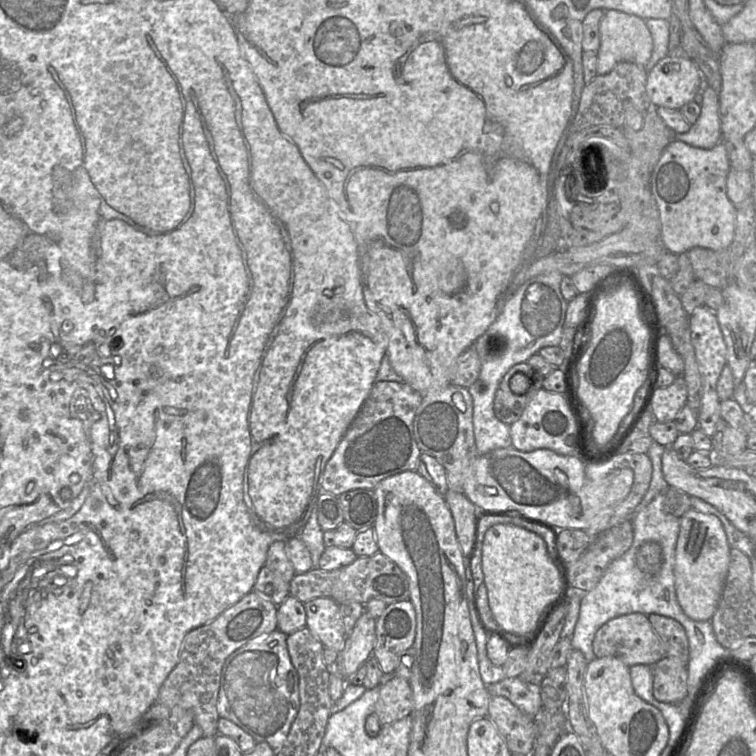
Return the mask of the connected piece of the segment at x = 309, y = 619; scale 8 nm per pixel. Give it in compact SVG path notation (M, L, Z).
M318 597L304 603L306 628L326 649L340 652L348 633L340 612L339 603L329 597Z

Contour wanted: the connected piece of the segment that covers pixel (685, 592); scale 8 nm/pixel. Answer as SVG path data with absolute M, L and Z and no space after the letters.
M689 509L679 518L674 551L674 584L679 605L692 620L710 620L718 606L730 563L727 536L713 515Z

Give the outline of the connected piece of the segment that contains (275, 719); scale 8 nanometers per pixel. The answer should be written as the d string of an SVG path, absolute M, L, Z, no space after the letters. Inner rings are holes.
M279 630L250 640L227 657L217 677L216 709L220 717L234 722L256 742L265 742L274 750L286 741L300 706L299 675L291 662L286 640L287 634Z

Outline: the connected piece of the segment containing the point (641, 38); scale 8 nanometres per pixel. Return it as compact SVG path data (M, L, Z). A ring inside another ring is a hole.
M604 10L599 23L600 46L597 51L596 73L609 73L618 63L631 62L646 65L653 51L653 39L646 25L646 20L636 15L616 10Z

